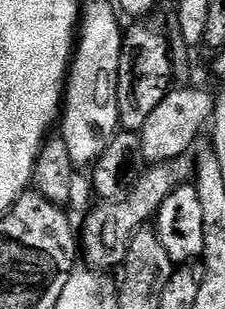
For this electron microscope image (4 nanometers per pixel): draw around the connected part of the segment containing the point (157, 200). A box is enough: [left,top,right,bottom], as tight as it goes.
[81,155,195,274]

